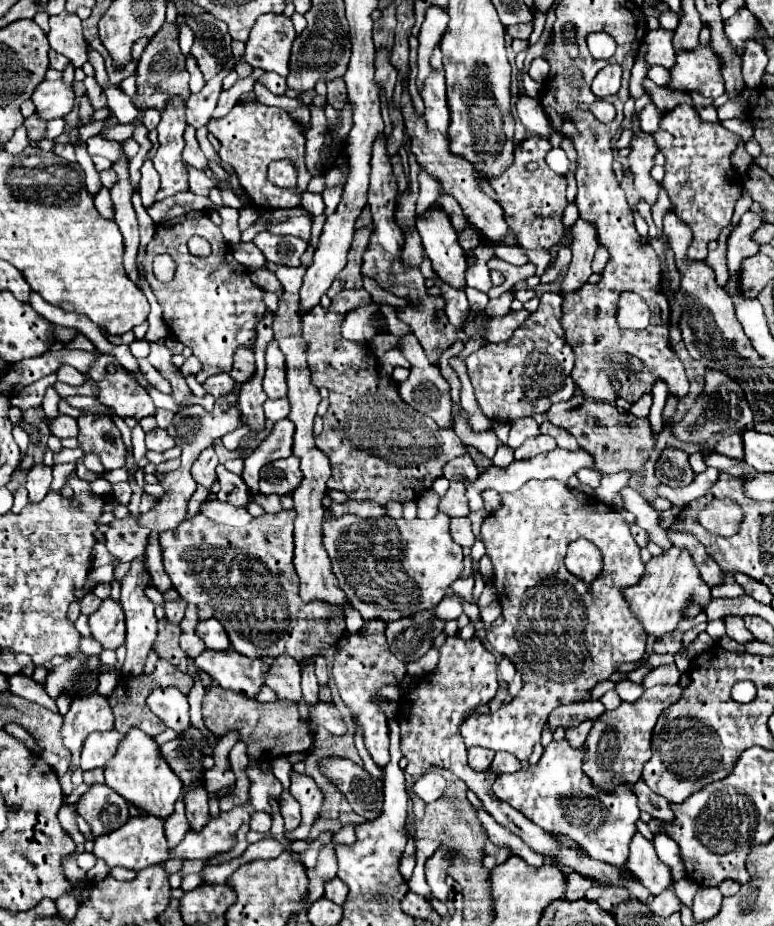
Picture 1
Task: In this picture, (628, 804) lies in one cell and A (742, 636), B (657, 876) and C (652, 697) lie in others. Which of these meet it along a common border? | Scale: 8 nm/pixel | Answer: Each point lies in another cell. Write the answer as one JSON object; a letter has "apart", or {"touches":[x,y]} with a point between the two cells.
{"A":"apart","B":{"touches":[629,847]},"C":{"touches":[584,770]}}

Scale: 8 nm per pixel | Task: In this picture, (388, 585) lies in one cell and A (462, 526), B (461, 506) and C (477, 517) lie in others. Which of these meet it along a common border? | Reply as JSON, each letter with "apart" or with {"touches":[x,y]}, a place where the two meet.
{"A":{"touches":[452,536]},"B":{"touches":[445,513]},"C":"apart"}

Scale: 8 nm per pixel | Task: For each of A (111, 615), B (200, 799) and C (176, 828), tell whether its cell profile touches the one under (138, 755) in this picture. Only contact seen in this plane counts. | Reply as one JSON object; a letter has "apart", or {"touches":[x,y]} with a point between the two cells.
{"A":"apart","B":{"touches":[171,769]},"C":{"touches":[173,805]}}

